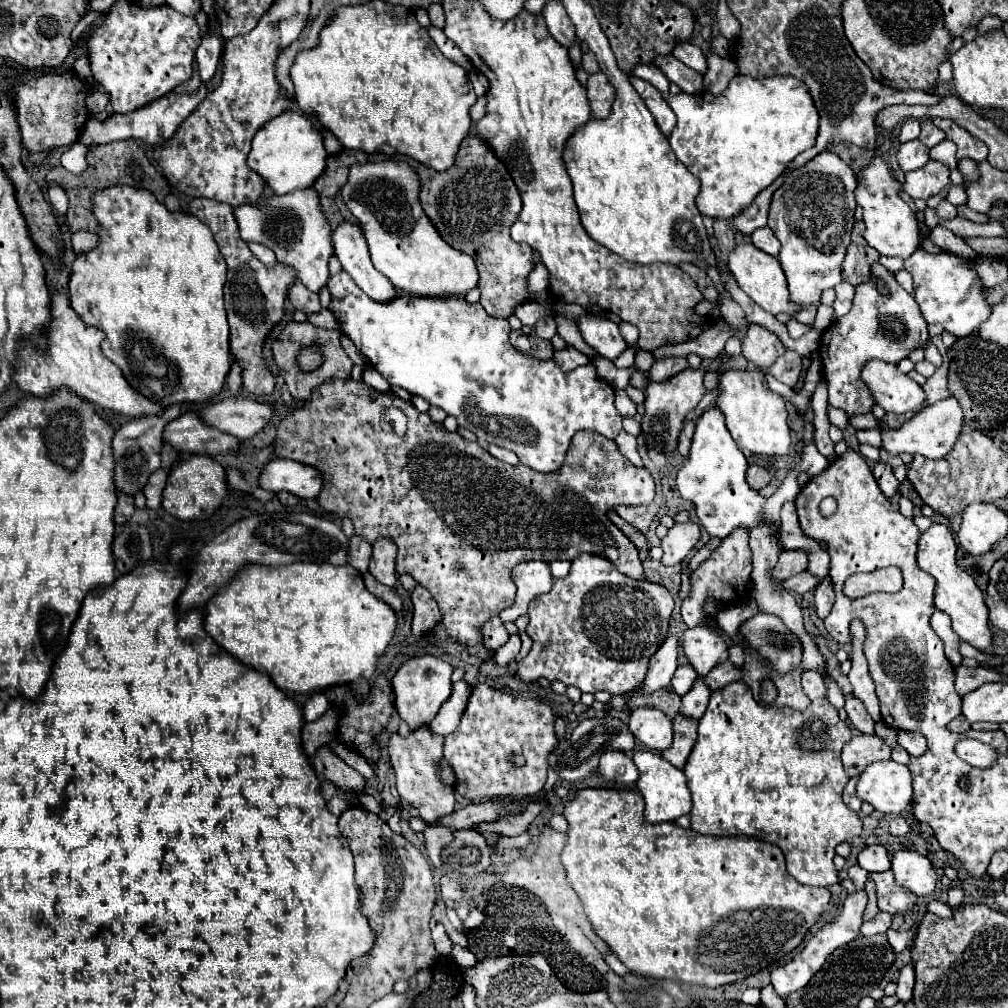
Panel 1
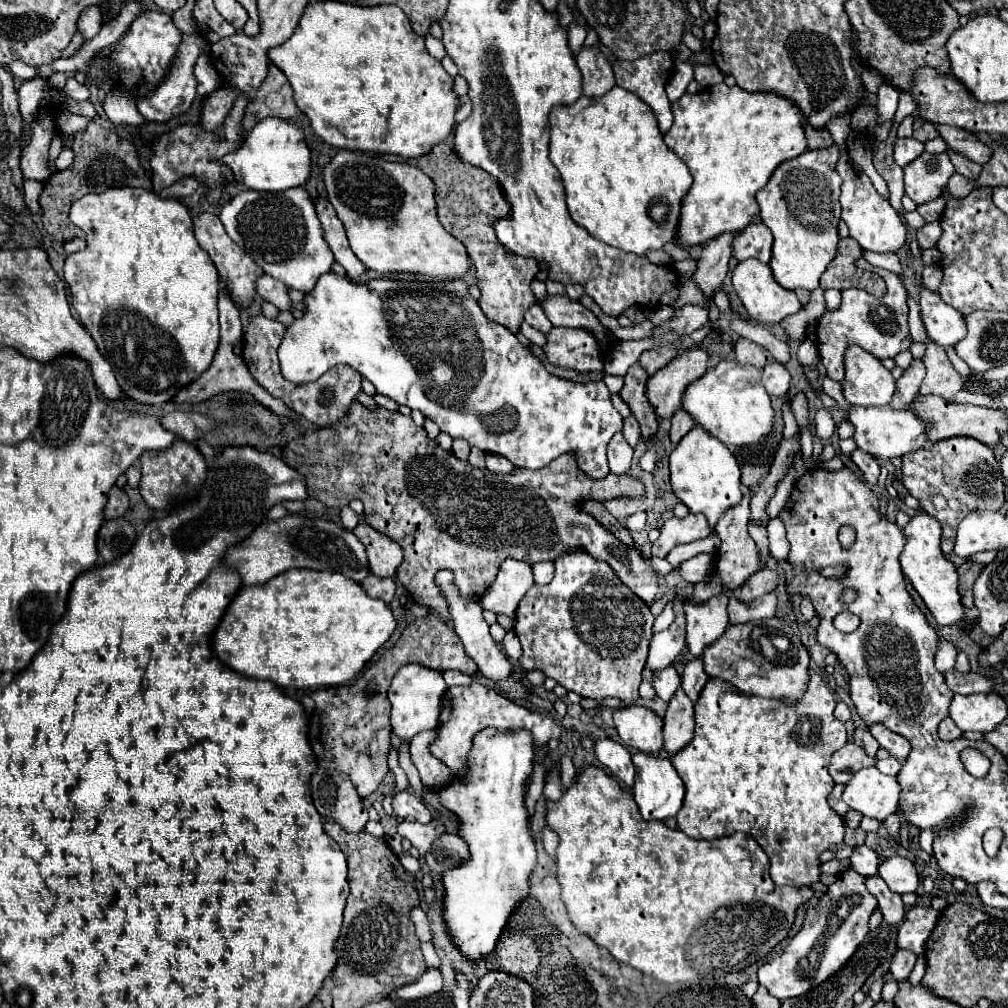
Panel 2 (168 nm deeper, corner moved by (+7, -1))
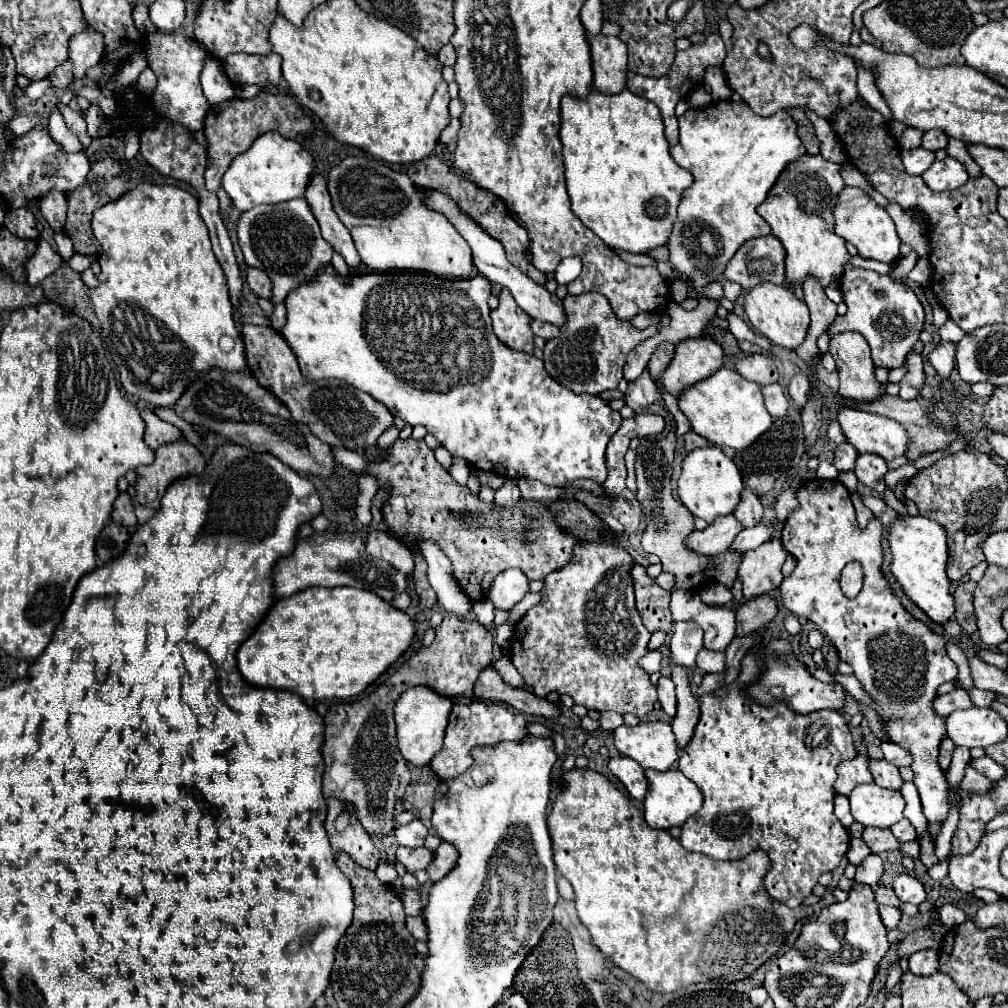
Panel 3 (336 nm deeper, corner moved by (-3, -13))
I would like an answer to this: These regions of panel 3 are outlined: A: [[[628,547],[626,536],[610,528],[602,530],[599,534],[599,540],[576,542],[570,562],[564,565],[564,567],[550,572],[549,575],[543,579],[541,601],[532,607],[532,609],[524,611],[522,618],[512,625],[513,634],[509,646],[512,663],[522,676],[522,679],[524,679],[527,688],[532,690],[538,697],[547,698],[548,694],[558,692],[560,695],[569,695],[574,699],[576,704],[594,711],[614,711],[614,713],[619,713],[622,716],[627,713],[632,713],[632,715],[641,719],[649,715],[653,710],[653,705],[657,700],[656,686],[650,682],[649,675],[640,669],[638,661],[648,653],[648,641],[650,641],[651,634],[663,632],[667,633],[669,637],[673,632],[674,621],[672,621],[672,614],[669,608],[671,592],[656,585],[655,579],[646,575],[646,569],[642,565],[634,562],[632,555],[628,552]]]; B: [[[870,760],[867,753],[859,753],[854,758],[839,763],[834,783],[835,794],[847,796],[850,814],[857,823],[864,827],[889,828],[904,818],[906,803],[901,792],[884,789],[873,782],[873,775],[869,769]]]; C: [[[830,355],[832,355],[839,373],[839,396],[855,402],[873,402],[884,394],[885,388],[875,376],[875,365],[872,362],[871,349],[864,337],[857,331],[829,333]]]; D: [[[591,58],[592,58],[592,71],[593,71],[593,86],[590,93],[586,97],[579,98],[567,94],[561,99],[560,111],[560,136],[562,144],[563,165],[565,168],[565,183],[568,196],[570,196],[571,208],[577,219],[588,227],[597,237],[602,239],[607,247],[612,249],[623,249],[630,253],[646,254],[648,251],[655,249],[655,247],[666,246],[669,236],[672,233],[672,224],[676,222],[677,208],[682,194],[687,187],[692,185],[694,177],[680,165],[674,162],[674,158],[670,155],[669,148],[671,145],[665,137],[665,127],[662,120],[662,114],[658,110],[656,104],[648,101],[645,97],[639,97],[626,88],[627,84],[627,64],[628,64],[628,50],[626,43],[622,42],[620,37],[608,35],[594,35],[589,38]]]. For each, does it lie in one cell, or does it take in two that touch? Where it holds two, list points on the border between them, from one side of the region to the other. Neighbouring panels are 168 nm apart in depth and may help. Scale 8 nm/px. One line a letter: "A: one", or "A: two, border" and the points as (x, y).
A: two, border (634, 562), (629, 572), (632, 580), (634, 604), (643, 626), (650, 634)
B: two, border (873, 782), (857, 785), (847, 796)
C: one
D: two, border (592, 87), (601, 92), (608, 93), (619, 92), (625, 88)

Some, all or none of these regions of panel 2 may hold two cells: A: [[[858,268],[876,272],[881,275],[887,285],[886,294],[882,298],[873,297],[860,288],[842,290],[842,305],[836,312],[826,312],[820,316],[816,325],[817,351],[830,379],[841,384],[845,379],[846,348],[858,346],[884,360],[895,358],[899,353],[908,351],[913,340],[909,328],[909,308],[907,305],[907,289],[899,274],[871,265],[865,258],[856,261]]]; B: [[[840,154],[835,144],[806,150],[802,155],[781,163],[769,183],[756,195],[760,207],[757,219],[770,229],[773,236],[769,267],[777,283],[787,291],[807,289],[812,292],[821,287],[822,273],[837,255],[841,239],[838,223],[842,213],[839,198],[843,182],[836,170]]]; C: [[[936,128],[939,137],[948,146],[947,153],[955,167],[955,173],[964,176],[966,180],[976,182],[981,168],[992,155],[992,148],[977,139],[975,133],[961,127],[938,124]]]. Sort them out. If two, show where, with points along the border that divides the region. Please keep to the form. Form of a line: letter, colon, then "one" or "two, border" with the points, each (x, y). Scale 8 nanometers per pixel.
A: one
B: one
C: two, border (948, 148), (963, 154), (981, 167)

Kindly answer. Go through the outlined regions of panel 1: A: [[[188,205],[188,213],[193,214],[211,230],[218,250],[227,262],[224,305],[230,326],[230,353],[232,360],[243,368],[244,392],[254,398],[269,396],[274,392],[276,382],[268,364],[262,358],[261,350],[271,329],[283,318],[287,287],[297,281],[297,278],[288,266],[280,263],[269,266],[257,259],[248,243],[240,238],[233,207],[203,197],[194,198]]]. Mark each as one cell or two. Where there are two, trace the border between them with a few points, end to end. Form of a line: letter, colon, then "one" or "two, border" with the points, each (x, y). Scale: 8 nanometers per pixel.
A: one

